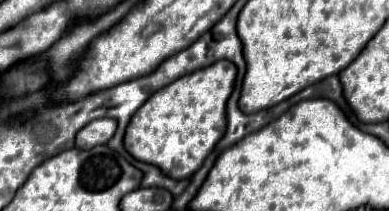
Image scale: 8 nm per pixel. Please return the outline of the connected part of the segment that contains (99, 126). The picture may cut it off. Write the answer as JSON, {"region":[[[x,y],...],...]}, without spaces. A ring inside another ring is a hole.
{"region":[[[111,118],[93,120],[91,124],[79,130],[79,136],[75,138],[75,146],[81,150],[89,150],[93,146],[107,144],[113,138],[115,130],[117,130],[117,120],[111,120]]]}

